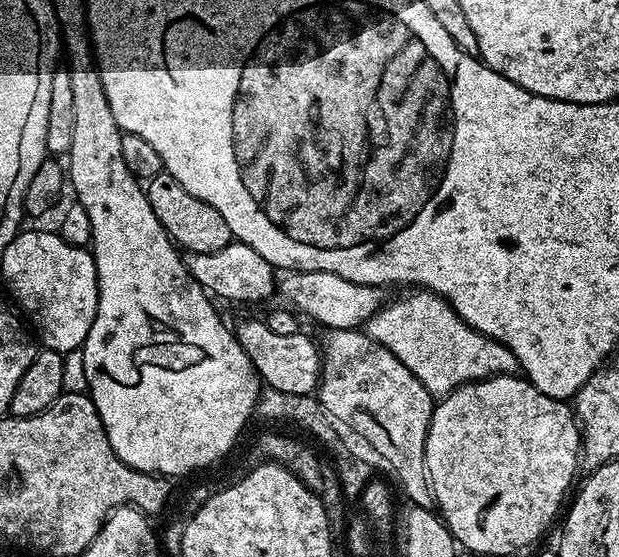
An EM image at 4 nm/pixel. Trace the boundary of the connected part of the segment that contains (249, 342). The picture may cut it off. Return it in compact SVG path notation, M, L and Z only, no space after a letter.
M250 316L237 325L232 331L240 342L244 354L252 362L258 372L258 379L266 388L280 390L284 394L311 395L317 389L322 374L322 357L319 345L310 336L305 336L305 331L296 334L276 334L268 330L265 319Z

